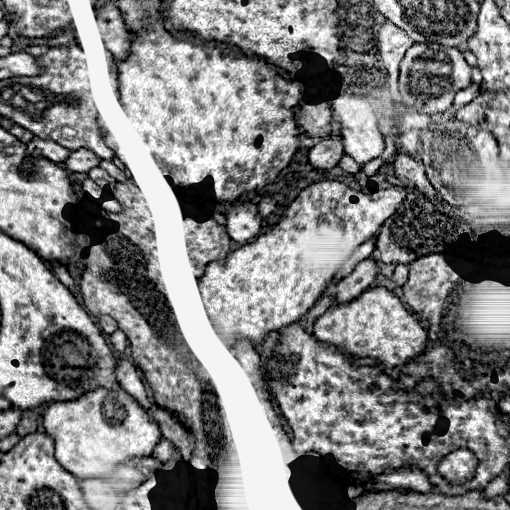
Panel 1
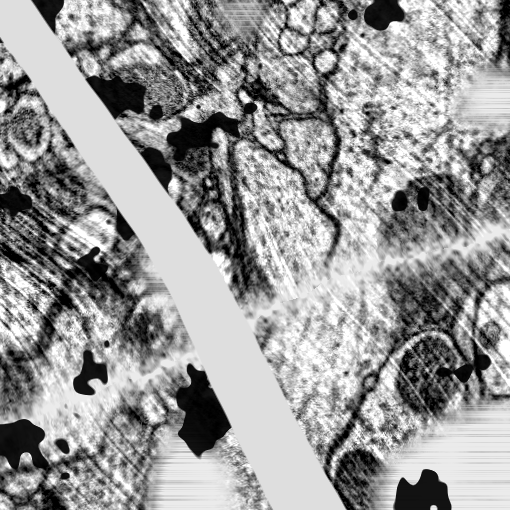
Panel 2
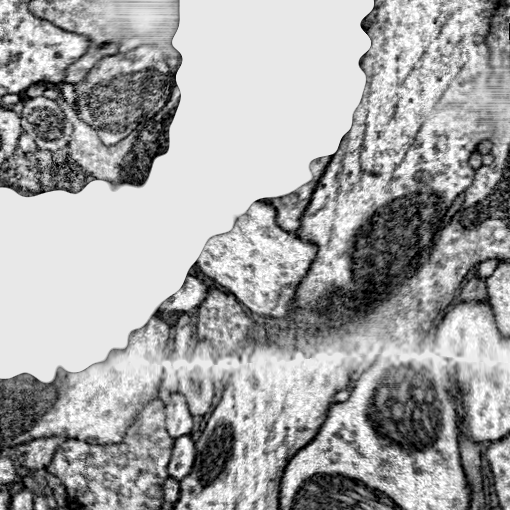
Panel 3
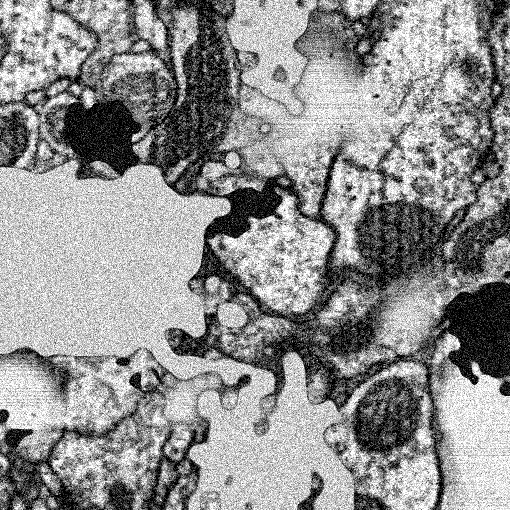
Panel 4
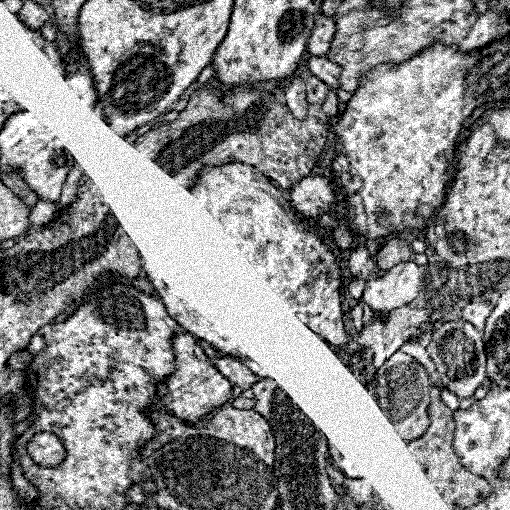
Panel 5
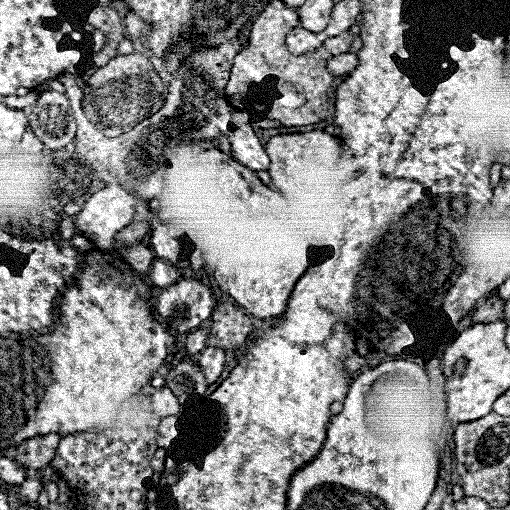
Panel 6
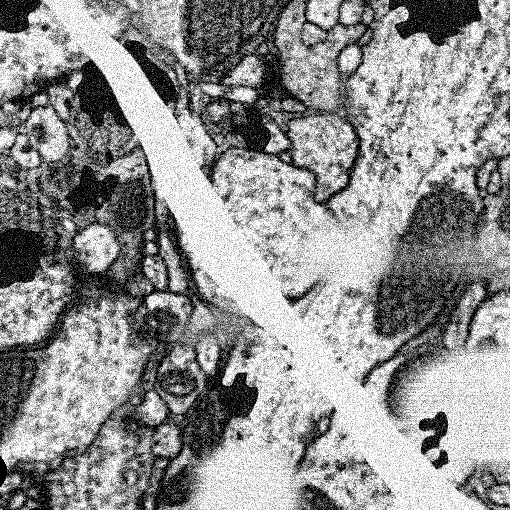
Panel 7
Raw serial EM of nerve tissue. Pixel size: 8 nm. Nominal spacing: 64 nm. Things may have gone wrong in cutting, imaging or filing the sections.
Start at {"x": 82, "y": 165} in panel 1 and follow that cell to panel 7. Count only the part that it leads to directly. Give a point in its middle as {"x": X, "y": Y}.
{"x": 154, "y": 411}

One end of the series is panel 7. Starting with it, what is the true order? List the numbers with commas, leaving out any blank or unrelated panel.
7, 2, 6, 3, 4, 5, 1

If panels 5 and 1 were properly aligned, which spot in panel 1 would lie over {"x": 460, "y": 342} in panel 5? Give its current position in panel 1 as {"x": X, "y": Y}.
{"x": 420, "y": 66}

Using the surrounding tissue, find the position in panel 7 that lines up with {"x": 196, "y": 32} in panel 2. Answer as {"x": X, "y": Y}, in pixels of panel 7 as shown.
{"x": 200, "y": 23}

